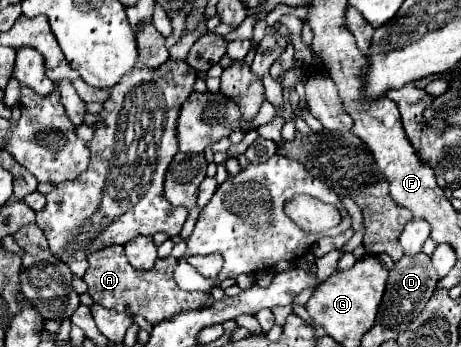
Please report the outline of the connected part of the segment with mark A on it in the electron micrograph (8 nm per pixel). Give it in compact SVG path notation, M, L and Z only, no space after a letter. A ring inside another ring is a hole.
M122 245L104 247L88 255L90 267L84 275L84 281L88 283L88 293L92 295L92 299L100 303L102 307L112 307L116 311L130 311L132 315L142 315L146 321L156 325L164 319L172 319L178 311L200 309L210 299L210 293L204 293L204 291L186 293L176 287L172 279L176 261L178 259L174 257L164 257L164 259L158 259L150 271L140 271L128 263Z

